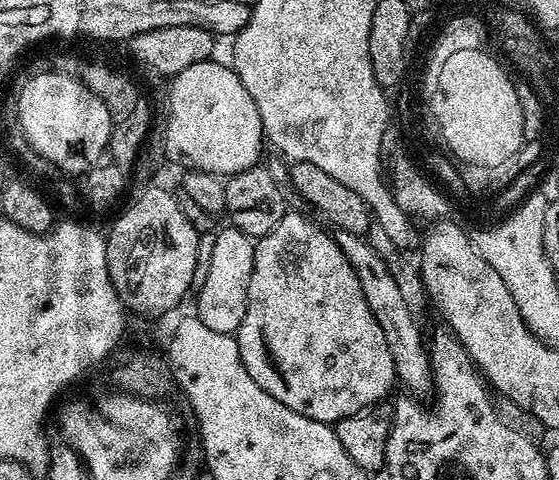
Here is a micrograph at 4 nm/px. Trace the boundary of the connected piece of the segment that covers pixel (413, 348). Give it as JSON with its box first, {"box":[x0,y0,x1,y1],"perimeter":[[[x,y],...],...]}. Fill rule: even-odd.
{"box":[335,231,434,395],"perimeter":[[[339,231],[335,237],[336,243],[341,247],[345,257],[358,273],[358,281],[362,285],[362,293],[369,304],[370,311],[377,317],[377,323],[385,333],[385,341],[389,347],[390,356],[393,357],[396,380],[402,387],[407,387],[410,394],[422,395],[427,389],[434,386],[431,371],[430,354],[425,343],[421,341],[419,329],[414,325],[415,315],[410,311],[406,301],[391,277],[388,267],[368,240],[348,231]]]}

